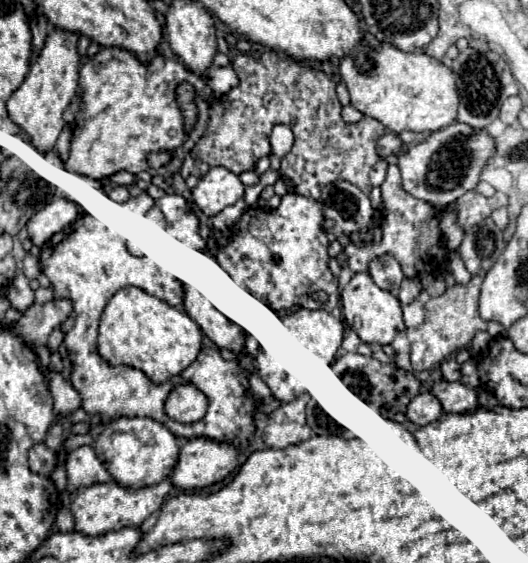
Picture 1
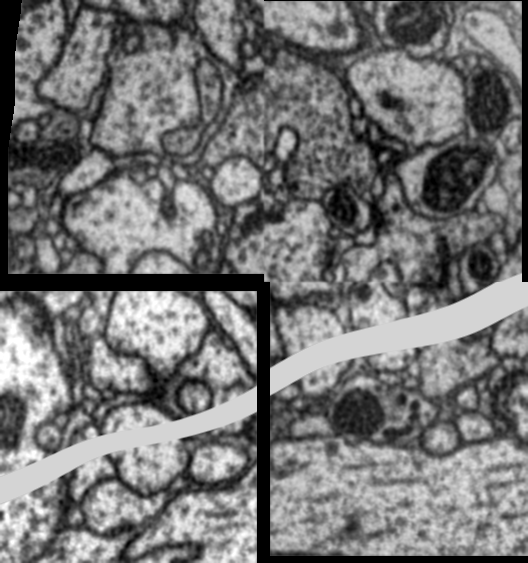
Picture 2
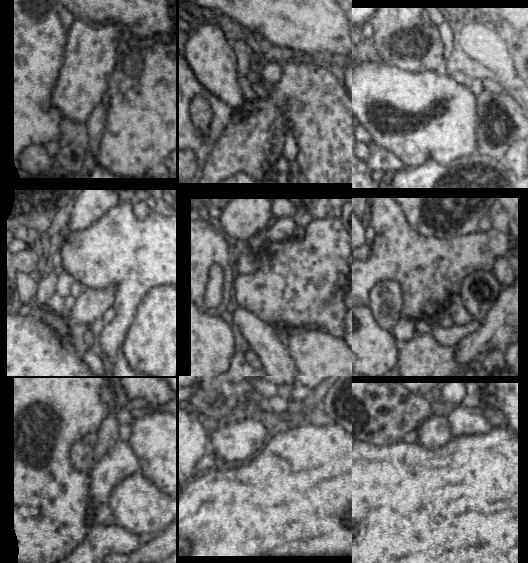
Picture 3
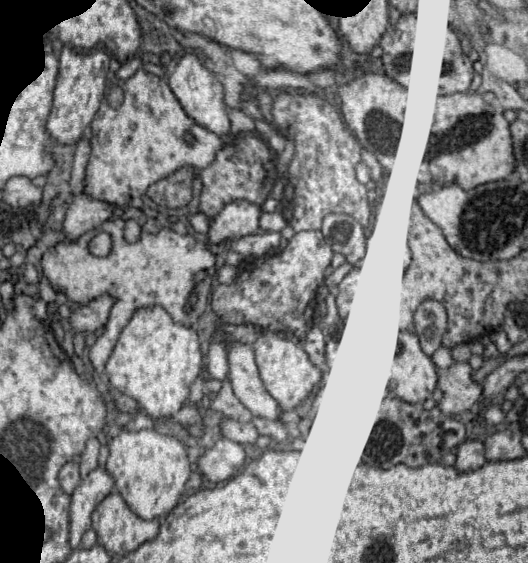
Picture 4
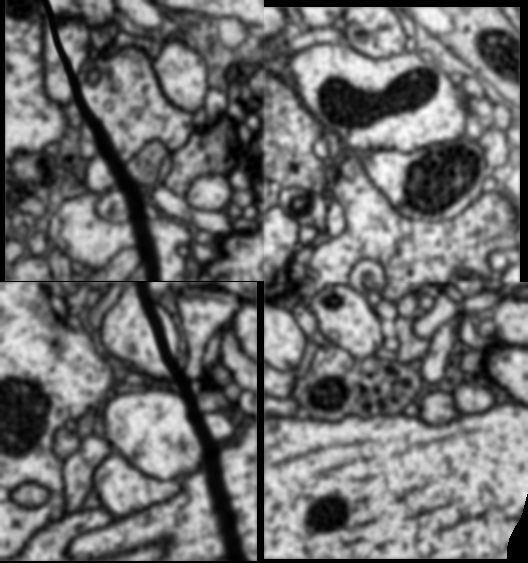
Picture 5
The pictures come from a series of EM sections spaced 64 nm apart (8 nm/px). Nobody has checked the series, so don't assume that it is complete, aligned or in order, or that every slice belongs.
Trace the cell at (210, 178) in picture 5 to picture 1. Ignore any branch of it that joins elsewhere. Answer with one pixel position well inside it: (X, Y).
(221, 187)

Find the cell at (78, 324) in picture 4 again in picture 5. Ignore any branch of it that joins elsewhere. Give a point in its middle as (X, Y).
(115, 275)

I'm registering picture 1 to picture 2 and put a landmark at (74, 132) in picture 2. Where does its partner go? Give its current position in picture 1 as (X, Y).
(51, 155)

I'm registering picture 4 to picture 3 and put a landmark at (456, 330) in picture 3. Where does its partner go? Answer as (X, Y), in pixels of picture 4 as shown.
(496, 355)

